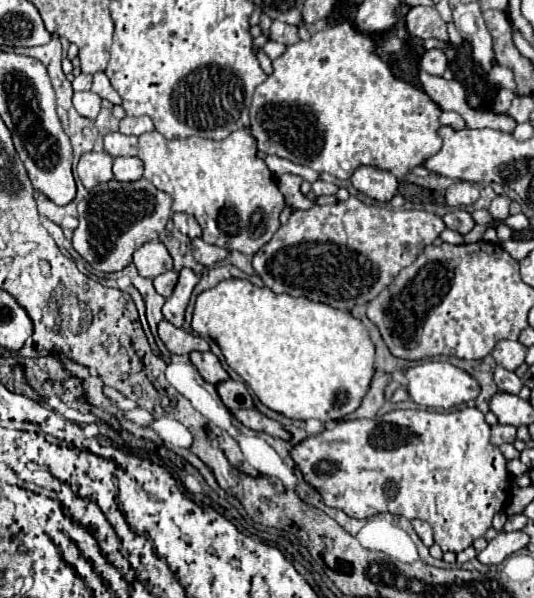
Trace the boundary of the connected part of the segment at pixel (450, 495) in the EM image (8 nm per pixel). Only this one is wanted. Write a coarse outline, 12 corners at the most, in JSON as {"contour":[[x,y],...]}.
{"contour":[[474,406],[292,448],[326,506],[426,520],[462,552],[511,478]]}

